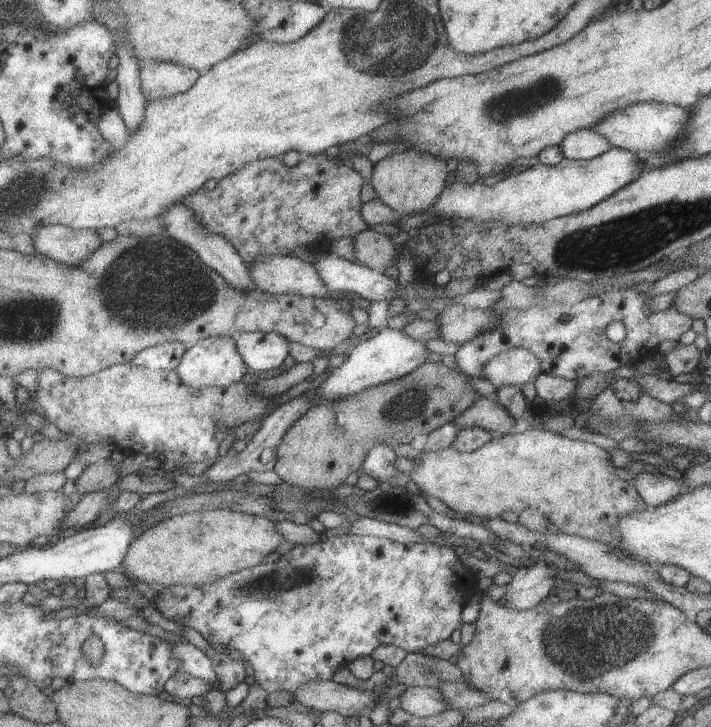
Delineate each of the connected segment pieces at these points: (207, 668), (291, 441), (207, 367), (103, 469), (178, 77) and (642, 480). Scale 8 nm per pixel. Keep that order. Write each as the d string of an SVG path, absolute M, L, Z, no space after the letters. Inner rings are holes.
M188 642L172 643L175 654L181 660L181 671L187 671L197 678L205 679L214 688L220 689L221 682L215 672L214 662L205 651Z
M423 361L415 370L405 376L393 379L379 386L367 388L359 394L347 396L343 400L322 400L315 404L303 418L300 418L285 434L281 446L277 450L276 474L283 480L284 485L302 487L311 491L314 488L332 490L345 484L345 480L363 467L369 452L378 444L394 448L399 444L407 444L418 434L429 432L451 423L459 416L479 394L469 386L464 374L450 370L441 361L431 363Z
M215 336L207 337L196 342L187 349L183 355L183 360L176 370L180 373L181 380L196 389L207 387L227 388L232 384L241 382L245 374L251 369L244 356L241 356L240 349L237 348L236 337Z
M100 460L88 466L75 480L78 494L89 494L94 490L109 489L121 479L119 468L111 460Z
M147 61L142 68L142 88L149 100L163 99L191 90L203 74L170 61Z
M651 473L636 474L633 478L633 486L647 506L665 504L673 500L681 491L679 480Z

